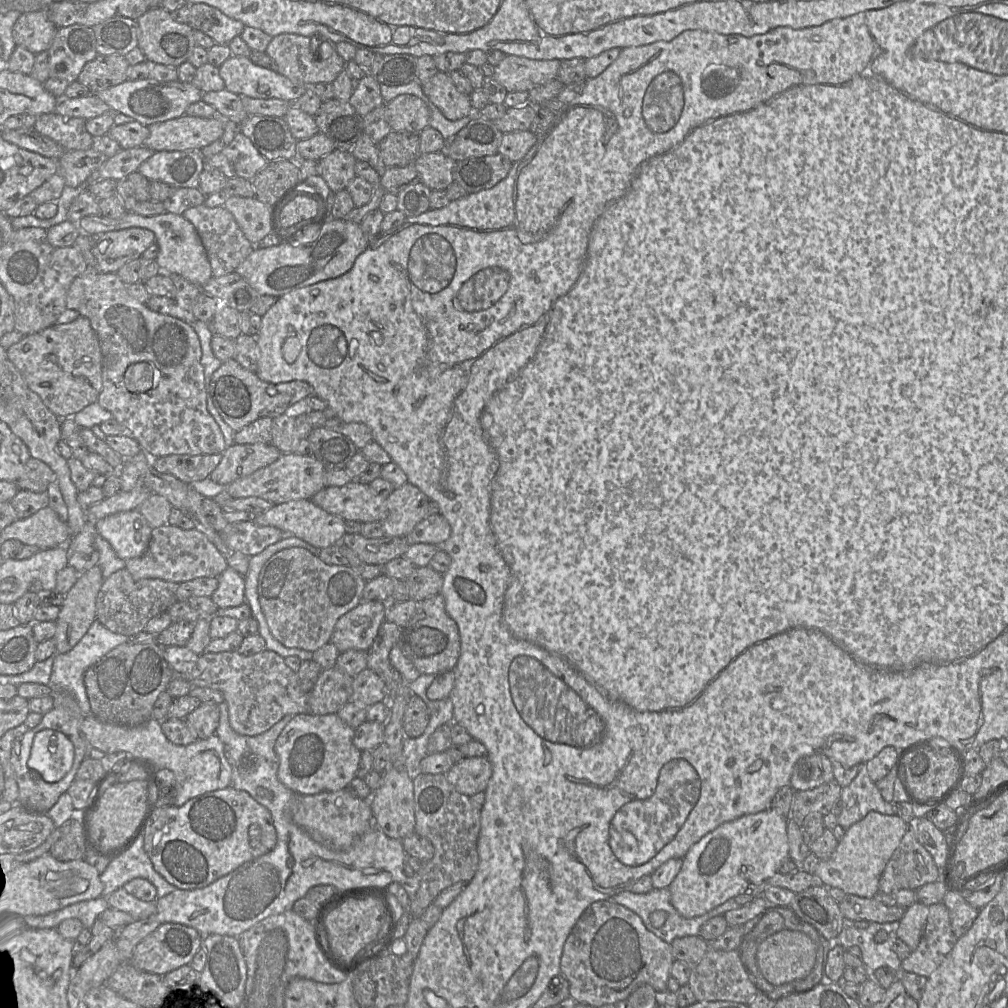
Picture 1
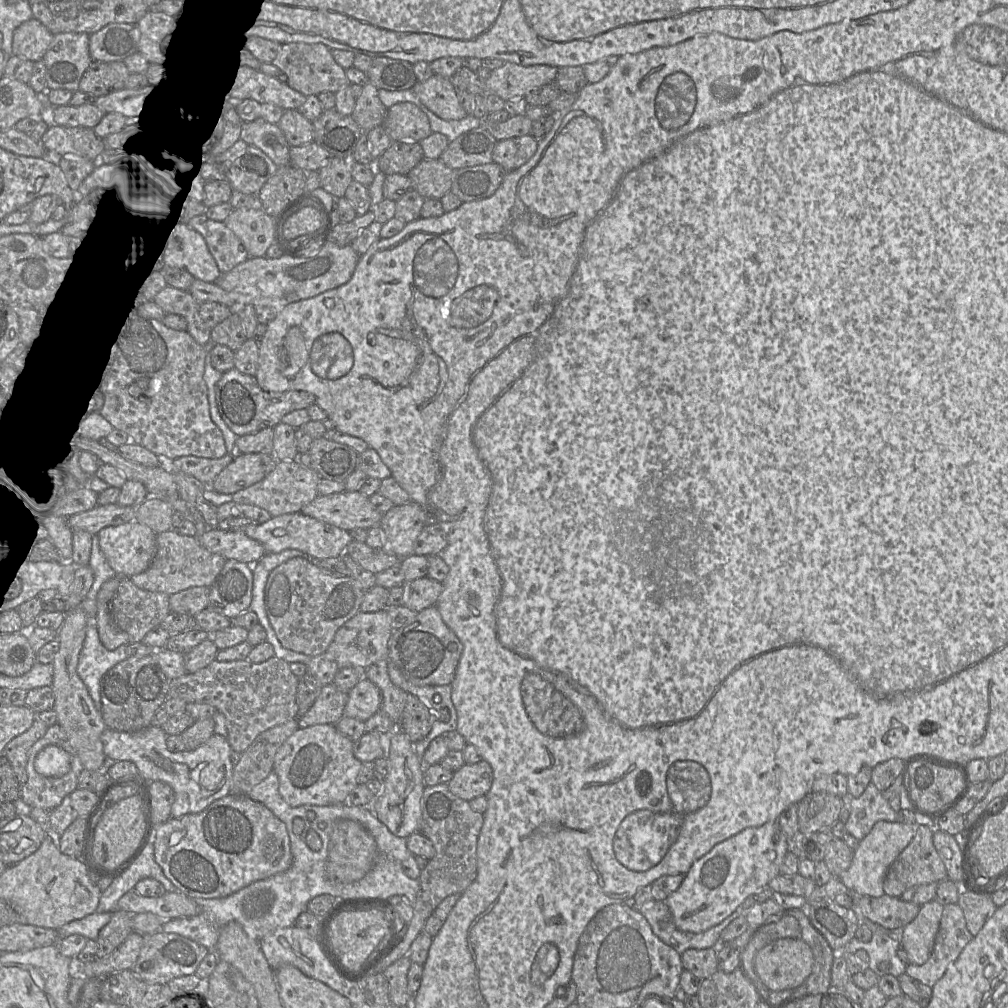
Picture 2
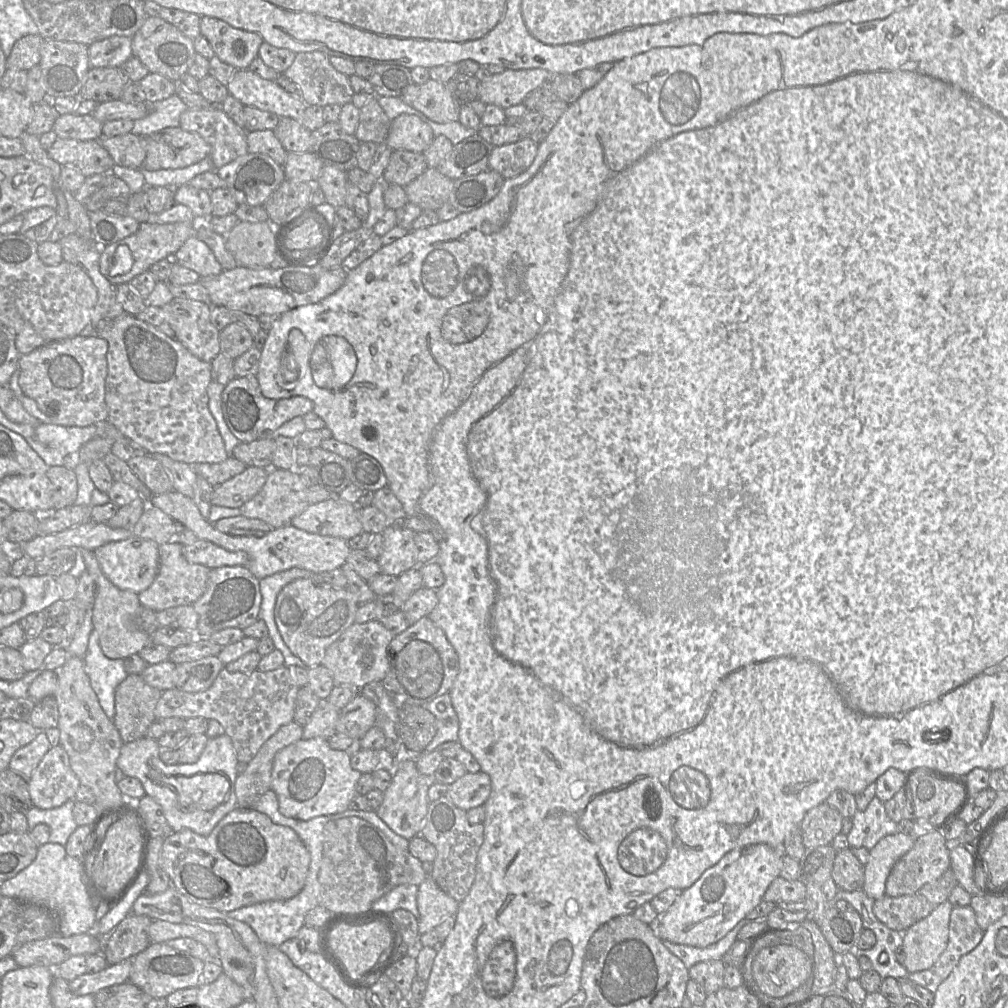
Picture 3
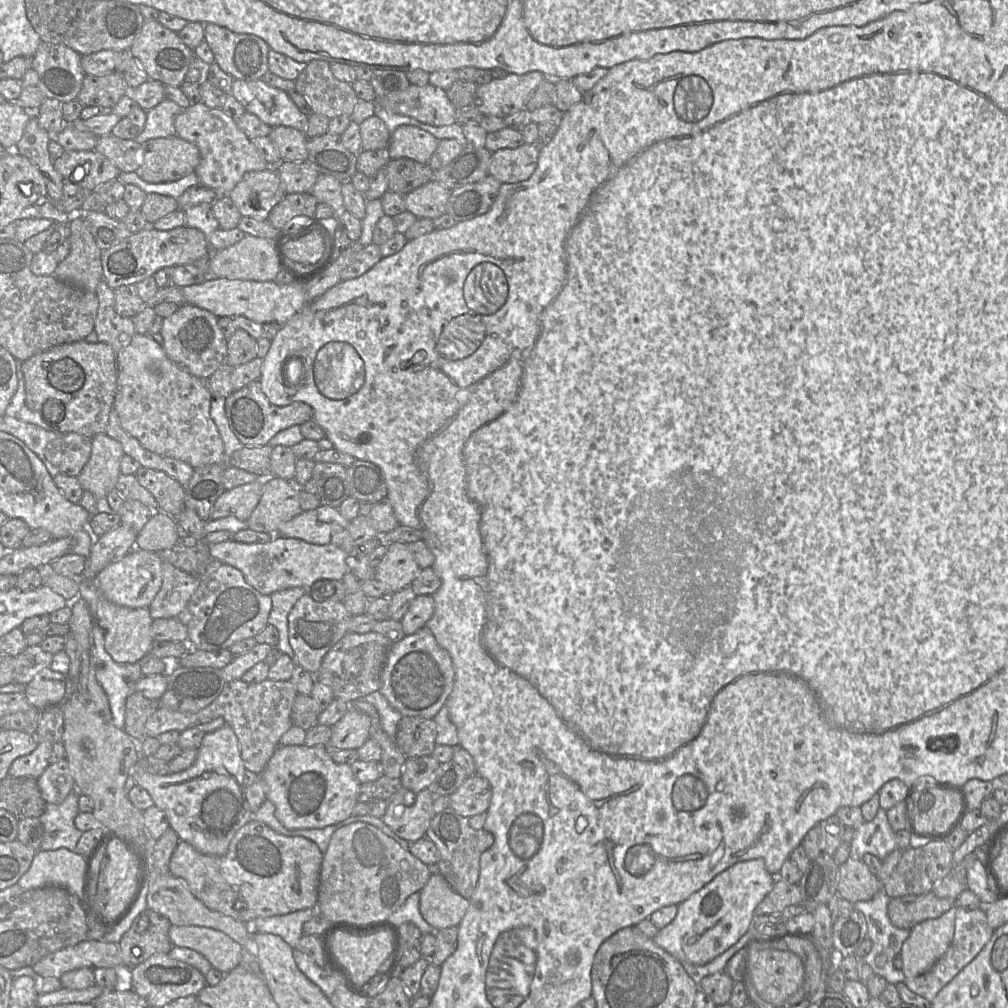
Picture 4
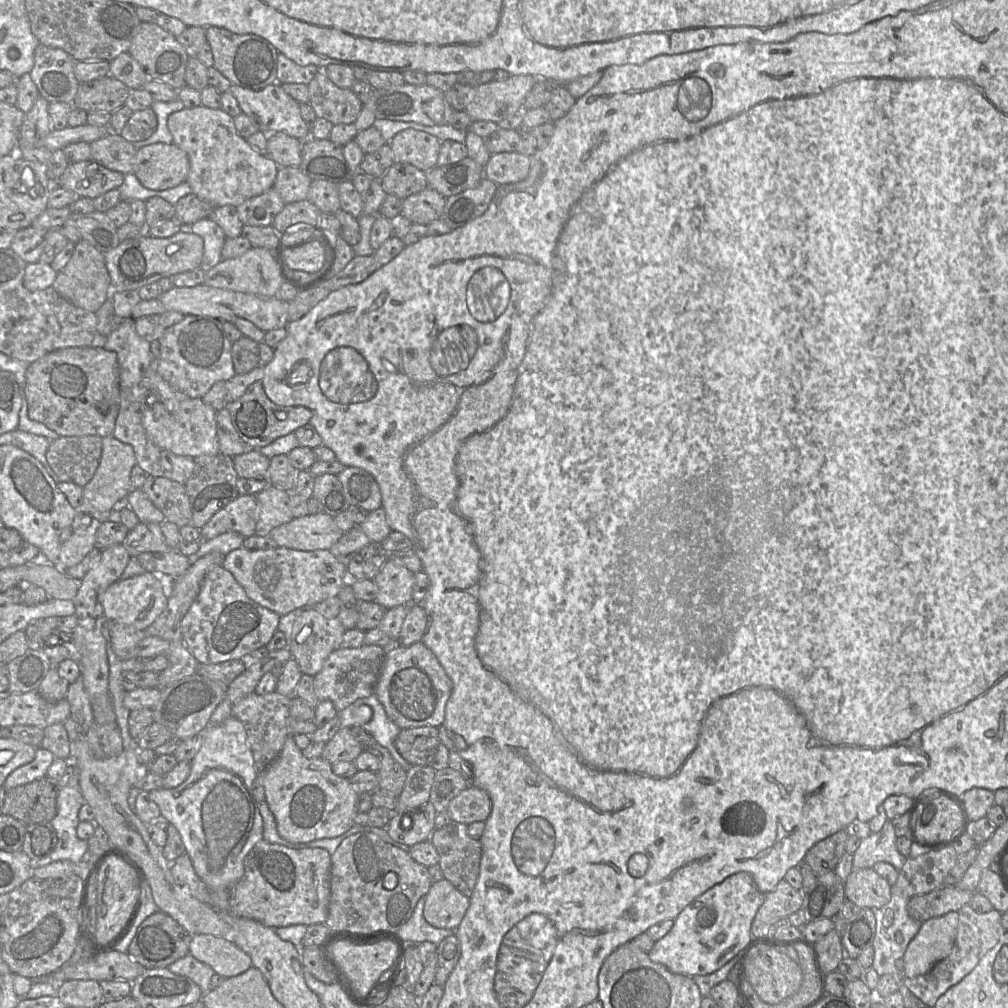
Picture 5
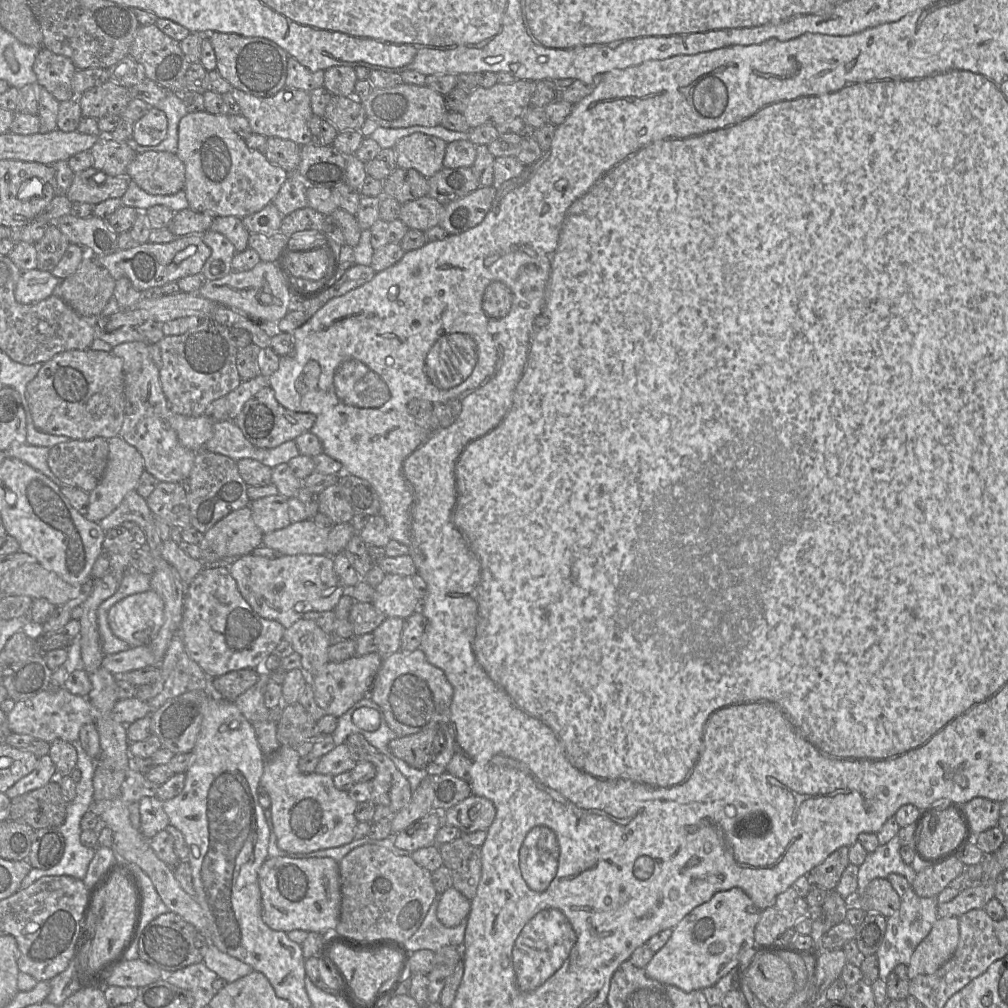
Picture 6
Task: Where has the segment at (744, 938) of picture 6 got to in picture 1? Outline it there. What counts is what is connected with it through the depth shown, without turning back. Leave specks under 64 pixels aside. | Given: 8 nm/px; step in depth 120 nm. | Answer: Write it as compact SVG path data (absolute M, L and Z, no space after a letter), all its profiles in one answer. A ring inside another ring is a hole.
M773 808L721 824L696 842L669 886L671 903L684 918L704 915L750 886L767 881L789 857L788 818Z

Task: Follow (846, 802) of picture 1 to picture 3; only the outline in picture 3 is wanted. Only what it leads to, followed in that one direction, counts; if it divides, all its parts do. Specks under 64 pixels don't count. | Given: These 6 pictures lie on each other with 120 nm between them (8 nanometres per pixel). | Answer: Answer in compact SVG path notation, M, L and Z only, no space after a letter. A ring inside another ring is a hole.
M875 796L864 811L857 811L848 833L850 848L871 850L883 837L899 832L899 826L887 815L884 803Z

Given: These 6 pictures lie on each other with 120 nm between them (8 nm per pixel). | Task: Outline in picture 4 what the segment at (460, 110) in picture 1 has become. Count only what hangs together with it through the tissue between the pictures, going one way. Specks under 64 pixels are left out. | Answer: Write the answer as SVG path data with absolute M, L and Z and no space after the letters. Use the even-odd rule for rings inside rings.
M431 84L410 85L407 89L376 99L377 106L394 114L413 117L432 125L445 126L457 122L457 110L444 89Z

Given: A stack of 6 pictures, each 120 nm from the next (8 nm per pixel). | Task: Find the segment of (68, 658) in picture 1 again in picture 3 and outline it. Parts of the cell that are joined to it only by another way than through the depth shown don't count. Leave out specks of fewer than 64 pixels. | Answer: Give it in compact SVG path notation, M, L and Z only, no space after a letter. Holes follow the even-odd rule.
M96 631L89 636L88 648L83 659L87 674L104 713L113 720L115 716L115 690L127 677L123 659L109 659L100 647Z

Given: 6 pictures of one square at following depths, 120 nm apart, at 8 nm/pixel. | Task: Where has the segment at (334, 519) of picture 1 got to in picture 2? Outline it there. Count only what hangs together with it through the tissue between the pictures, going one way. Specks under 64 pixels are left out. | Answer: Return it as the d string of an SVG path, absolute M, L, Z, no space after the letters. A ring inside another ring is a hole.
M302 512L272 517L262 524L248 525L239 530L261 543L267 553L296 549L319 559L342 557L351 542L349 531L307 516Z

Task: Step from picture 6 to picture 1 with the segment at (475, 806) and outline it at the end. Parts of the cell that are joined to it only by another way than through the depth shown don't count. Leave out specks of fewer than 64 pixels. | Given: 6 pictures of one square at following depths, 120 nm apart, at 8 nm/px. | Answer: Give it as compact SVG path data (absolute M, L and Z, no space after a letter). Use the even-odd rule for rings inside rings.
M485 756L465 757L454 763L446 778L454 788L469 797L485 791L492 775L492 764Z

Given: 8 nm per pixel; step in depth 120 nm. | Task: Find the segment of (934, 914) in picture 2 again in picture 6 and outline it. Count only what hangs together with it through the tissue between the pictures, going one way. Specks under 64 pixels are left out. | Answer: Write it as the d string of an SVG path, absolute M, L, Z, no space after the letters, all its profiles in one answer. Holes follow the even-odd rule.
M939 918L930 933L913 952L907 966L907 978L929 975L946 964L954 955L959 942L959 918Z

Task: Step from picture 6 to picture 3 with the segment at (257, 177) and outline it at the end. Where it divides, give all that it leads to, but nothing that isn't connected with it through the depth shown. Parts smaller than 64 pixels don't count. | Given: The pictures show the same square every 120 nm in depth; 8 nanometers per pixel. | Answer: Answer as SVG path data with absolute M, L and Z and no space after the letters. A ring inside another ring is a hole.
M220 106L188 108L181 114L180 127L198 133L210 144L210 158L215 171L249 152L247 132L233 122Z

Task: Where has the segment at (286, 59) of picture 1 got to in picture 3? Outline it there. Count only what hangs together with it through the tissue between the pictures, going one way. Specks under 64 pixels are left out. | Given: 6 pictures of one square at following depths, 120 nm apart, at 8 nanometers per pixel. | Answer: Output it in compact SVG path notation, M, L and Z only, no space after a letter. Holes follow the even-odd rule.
M323 51L296 53L291 66L280 75L294 82L307 106L340 106L352 102L355 94L349 77L336 70Z

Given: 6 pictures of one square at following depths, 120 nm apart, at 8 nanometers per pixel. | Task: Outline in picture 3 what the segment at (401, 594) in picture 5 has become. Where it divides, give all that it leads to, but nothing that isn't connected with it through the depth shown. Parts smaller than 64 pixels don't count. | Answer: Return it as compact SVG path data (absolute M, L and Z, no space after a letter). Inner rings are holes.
M391 523L384 529L383 549L377 559L381 573L398 577L405 571L418 566L416 534L400 523Z

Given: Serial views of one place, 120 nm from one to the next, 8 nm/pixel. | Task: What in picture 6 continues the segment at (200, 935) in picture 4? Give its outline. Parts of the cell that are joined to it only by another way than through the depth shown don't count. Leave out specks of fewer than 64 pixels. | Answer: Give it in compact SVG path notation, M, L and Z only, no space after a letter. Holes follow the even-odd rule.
M209 943L205 952L203 963L228 983L234 982L254 971L250 965L220 951L211 943Z

